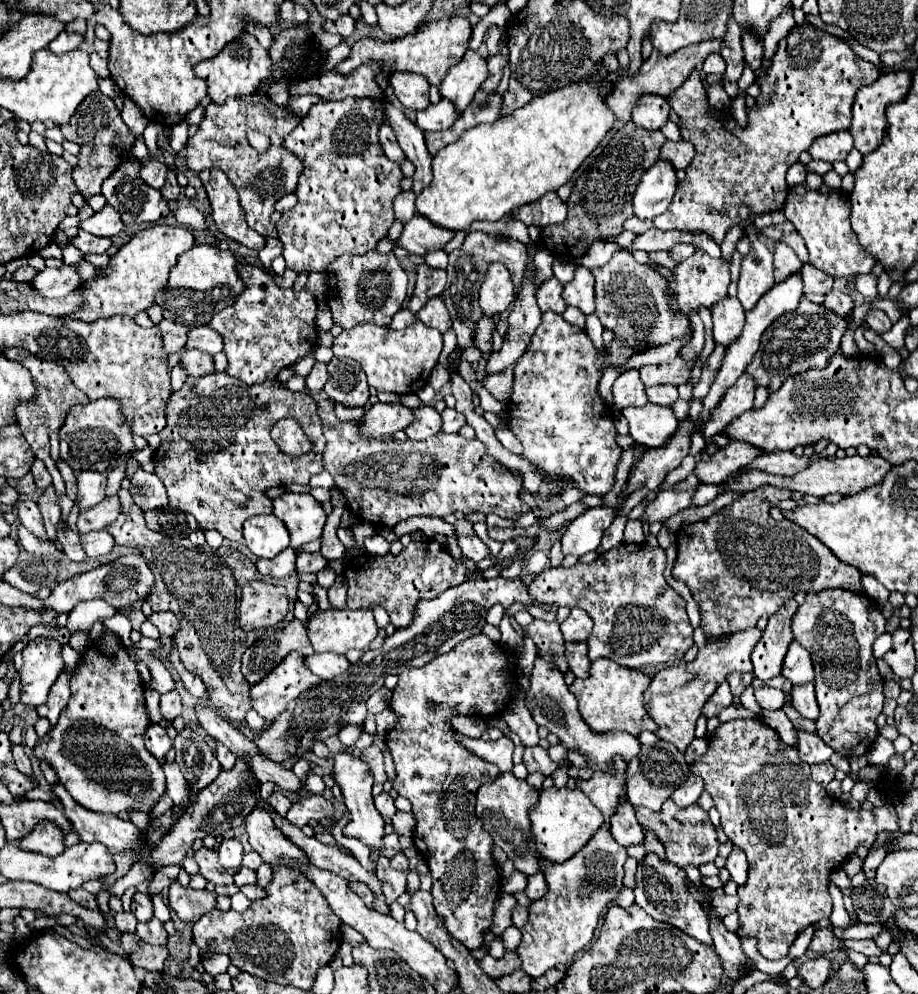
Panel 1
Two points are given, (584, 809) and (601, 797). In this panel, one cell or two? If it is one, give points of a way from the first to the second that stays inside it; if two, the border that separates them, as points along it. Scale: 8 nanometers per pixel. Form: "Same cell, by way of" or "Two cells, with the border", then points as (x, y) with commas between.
Two cells, with the border (592, 836), (604, 824), (604, 815), (597, 811), (596, 806), (592, 804), (592, 801), (581, 790), (576, 789)

